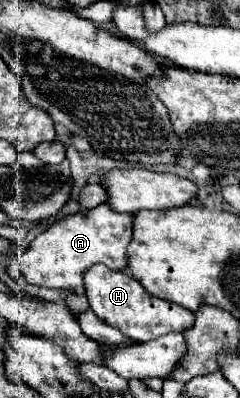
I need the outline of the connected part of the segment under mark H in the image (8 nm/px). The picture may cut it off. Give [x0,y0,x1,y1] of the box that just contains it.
[85,264,195,342]

